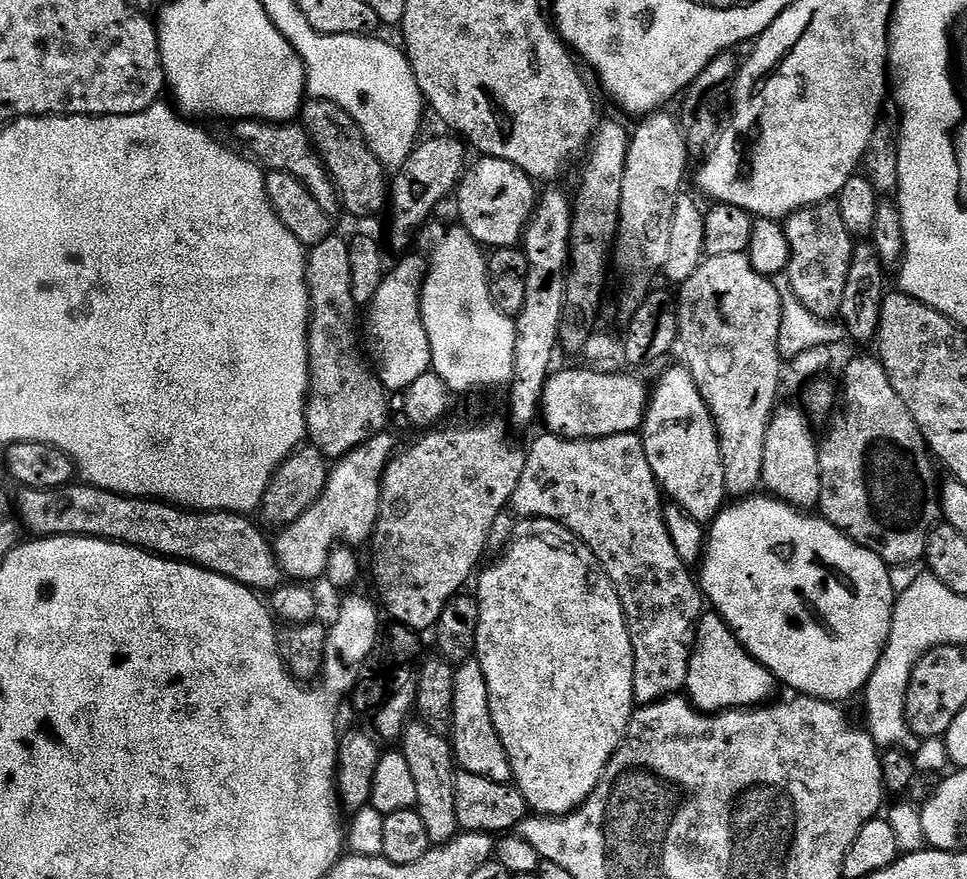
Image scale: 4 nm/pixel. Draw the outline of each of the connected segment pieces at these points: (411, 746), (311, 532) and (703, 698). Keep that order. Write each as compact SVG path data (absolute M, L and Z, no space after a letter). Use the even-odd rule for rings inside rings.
M412 722L403 730L402 751L414 777L414 791L418 794L415 811L426 826L429 845L443 846L457 835L456 807L454 806L454 748L445 737L434 734L426 725Z
M369 442L355 452L348 453L339 461L340 464L328 473L328 481L318 503L302 518L279 529L280 537L274 540L276 562L280 565L281 573L296 582L312 582L325 575L328 571L328 559L332 547L328 545L332 538L332 530L328 530L330 522L342 524L354 508L354 496L370 496L370 484L381 484L384 470L390 459L389 453L384 453L380 444Z
M707 620L699 629L698 646L692 650L686 685L687 699L705 714L719 714L734 708L749 709L771 701L772 691L778 687L776 677L751 656L723 620Z

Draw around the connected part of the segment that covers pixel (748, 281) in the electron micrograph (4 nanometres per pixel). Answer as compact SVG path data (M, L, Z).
M743 252L738 254L722 254L721 256L708 256L700 269L694 273L685 284L679 285L680 301L675 301L676 321L680 327L678 333L678 352L684 355L683 367L690 370L702 398L712 415L712 423L716 426L716 435L720 437L720 457L724 467L724 491L732 498L747 498L757 491L762 484L762 458L764 457L764 440L768 424L772 421L772 414L778 407L776 395L780 392L780 361L782 355L779 352L779 332L782 329L780 323L780 292L775 288L773 281L767 276L758 274L754 266L749 262Z

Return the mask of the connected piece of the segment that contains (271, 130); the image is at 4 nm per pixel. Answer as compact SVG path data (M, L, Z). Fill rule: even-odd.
M245 119L235 126L237 126L237 138L253 152L251 155L255 163L273 172L285 172L298 178L298 182L302 182L302 186L310 190L318 206L322 206L322 210L326 210L328 216L336 218L339 217L338 214L341 215L340 194L324 167L323 161L315 154L307 132L299 123L265 123L257 119Z

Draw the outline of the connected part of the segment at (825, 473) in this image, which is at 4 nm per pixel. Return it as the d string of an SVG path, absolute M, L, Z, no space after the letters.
M853 355L850 366L842 372L844 378L844 416L840 416L832 424L832 429L828 432L824 444L819 445L820 449L820 503L818 512L823 519L829 520L833 526L840 532L844 532L851 540L859 546L870 550L874 554L878 554L878 558L882 558L884 563L889 566L895 564L912 564L916 559L923 557L928 550L928 533L934 527L932 519L938 516L938 488L928 484L928 460L929 450L928 444L924 441L924 435L920 432L920 427L914 422L914 418L910 414L910 410L906 410L906 406L902 402L902 398L898 398L898 394L894 390L894 386L890 386L888 375L884 373L882 362L875 355L860 356Z

